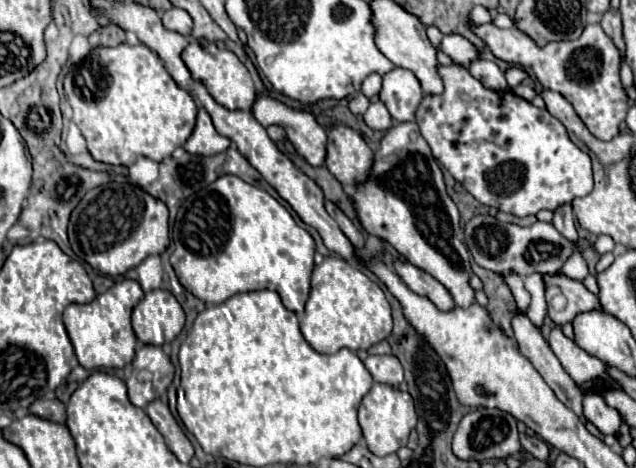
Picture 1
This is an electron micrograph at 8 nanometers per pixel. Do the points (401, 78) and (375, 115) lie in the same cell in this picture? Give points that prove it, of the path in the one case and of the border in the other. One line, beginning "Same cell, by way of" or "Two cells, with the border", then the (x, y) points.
Two cells, with the border (377, 99), (381, 100), (385, 104), (385, 107), (387, 108), (387, 111), (389, 111), (389, 113), (391, 114), (392, 120), (394, 122)

